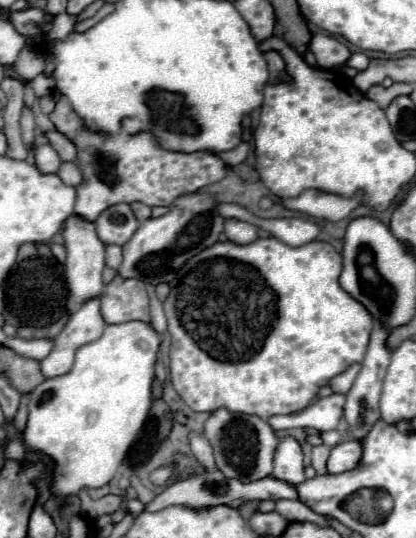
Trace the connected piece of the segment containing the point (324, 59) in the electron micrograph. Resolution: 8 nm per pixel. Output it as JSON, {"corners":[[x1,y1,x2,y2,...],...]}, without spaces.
{"corners":[[315,33,311,37,311,43,309,43,309,49,311,53,317,57,317,63,319,67,325,67,325,69,331,69,331,67,343,67,345,61,349,59,349,49,339,43,335,37,329,37,329,35,321,35,321,33]]}

